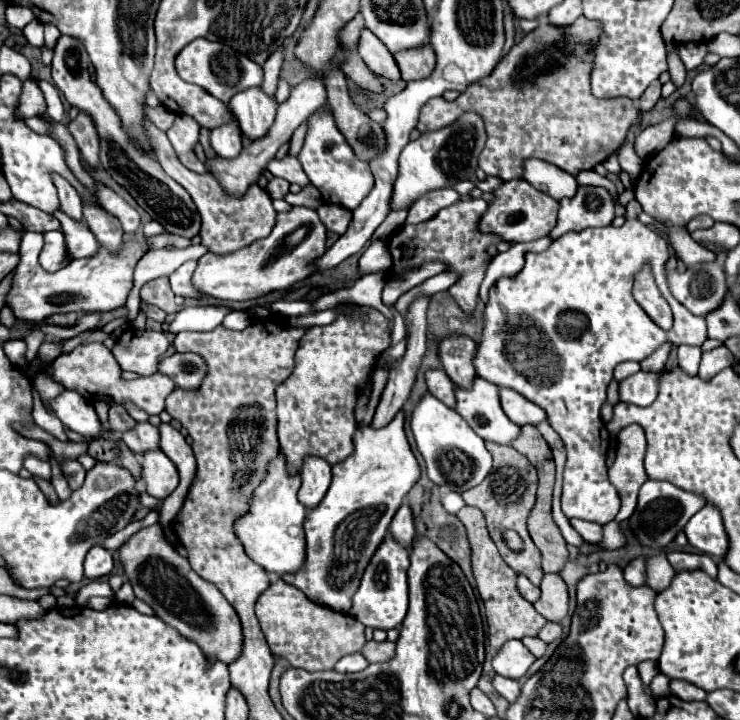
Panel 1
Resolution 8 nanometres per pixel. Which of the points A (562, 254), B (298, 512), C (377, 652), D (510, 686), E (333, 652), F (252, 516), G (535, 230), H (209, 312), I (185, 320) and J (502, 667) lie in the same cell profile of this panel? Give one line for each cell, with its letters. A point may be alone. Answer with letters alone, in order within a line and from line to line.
A
B F
C
D
E
G
H I
J

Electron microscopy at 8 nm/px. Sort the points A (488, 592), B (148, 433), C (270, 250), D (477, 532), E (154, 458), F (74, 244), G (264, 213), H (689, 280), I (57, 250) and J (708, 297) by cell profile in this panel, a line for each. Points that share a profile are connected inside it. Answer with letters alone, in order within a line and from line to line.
A D
B
C
E
F
G
H J
I

